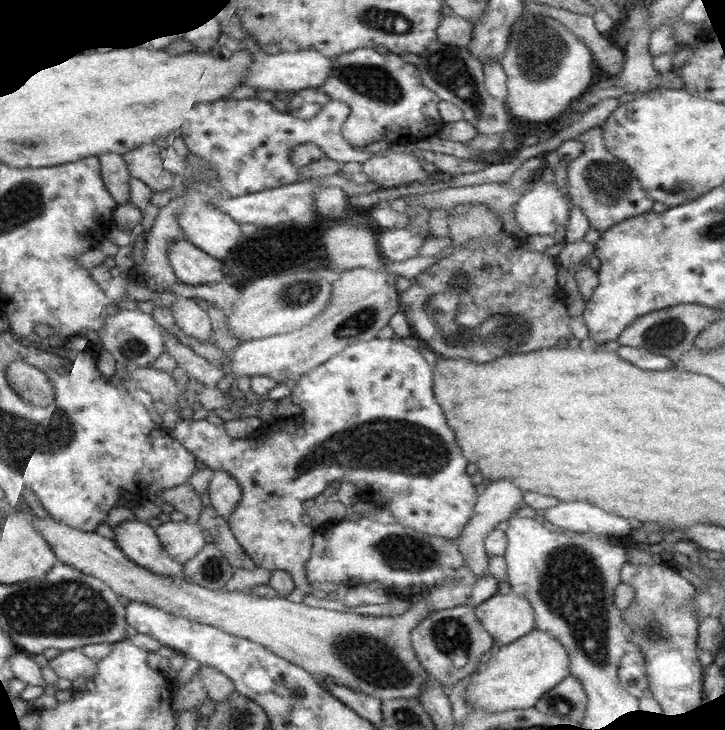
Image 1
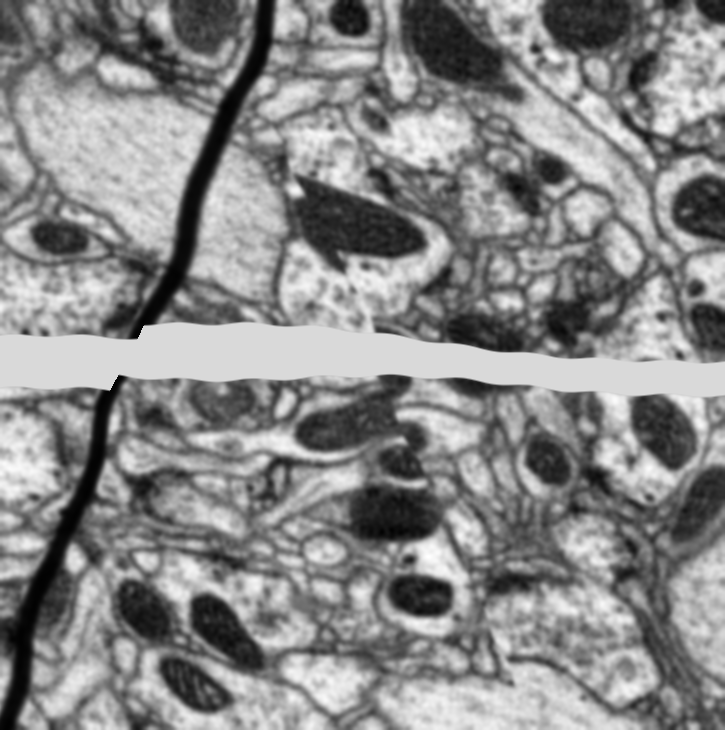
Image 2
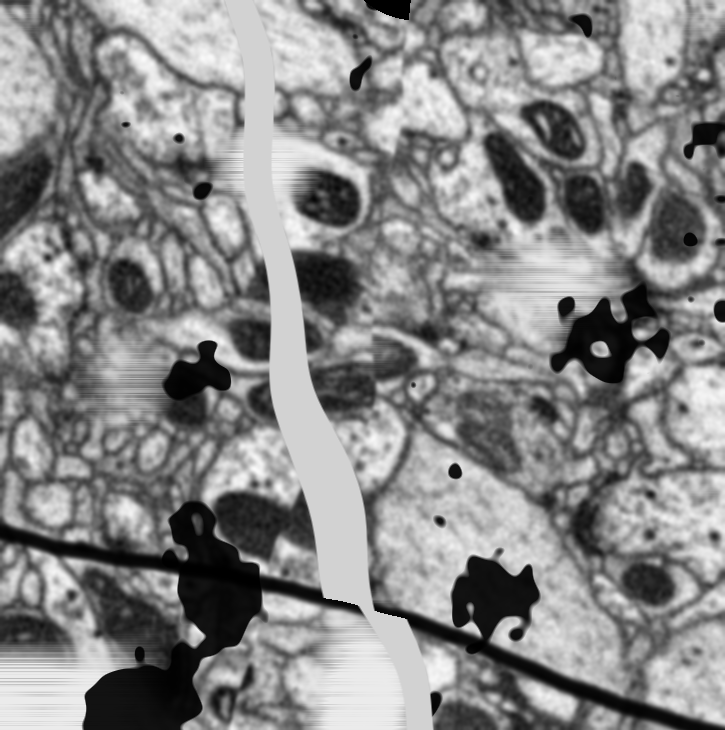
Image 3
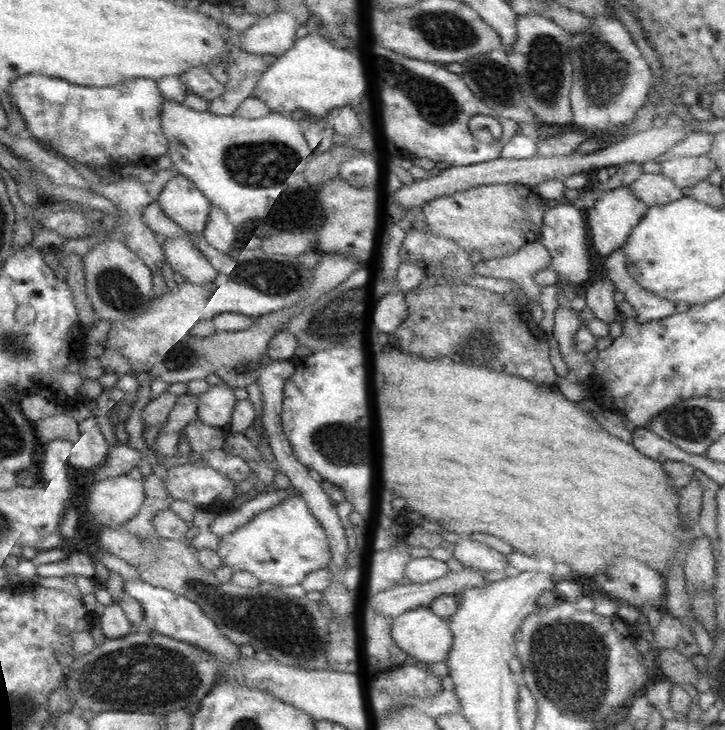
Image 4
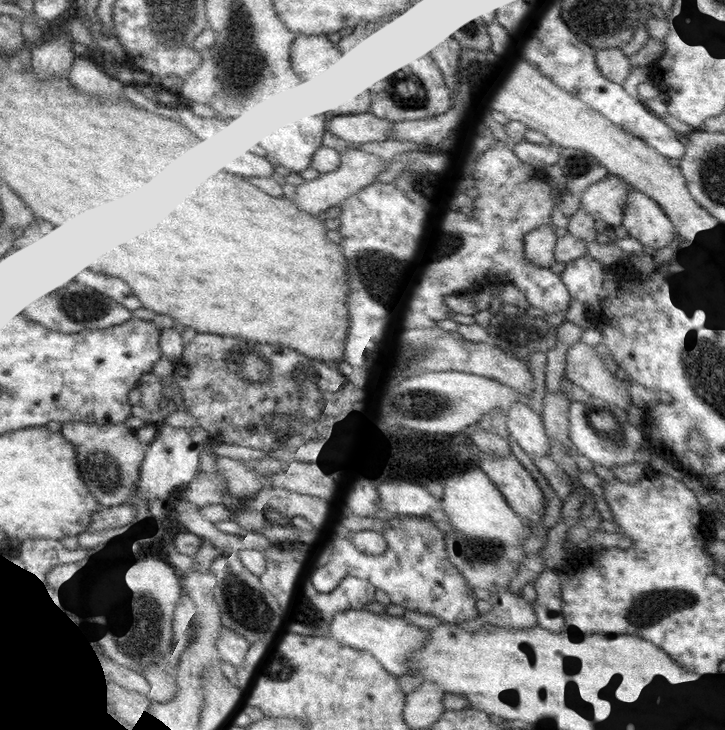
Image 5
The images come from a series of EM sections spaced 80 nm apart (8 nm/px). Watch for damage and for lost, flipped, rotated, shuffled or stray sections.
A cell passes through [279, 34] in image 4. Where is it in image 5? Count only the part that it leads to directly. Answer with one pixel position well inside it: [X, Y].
[423, 705]

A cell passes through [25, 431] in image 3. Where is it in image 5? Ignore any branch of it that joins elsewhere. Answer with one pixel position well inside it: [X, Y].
[644, 220]

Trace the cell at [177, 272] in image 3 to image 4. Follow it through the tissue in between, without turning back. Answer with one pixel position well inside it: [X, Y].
[130, 196]

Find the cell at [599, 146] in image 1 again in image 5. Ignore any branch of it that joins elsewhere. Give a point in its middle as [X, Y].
[118, 468]

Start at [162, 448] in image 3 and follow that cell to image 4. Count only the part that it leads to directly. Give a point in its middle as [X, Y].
[215, 405]

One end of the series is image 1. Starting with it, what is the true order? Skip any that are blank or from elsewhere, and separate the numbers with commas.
1, 5, 2, 3, 4

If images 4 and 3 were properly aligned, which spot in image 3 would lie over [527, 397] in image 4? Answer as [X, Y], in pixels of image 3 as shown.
[519, 505]

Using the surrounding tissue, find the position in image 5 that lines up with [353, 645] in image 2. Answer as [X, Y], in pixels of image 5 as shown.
[412, 602]

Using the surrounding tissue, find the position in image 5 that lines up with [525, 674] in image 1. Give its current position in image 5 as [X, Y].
[317, 0]

